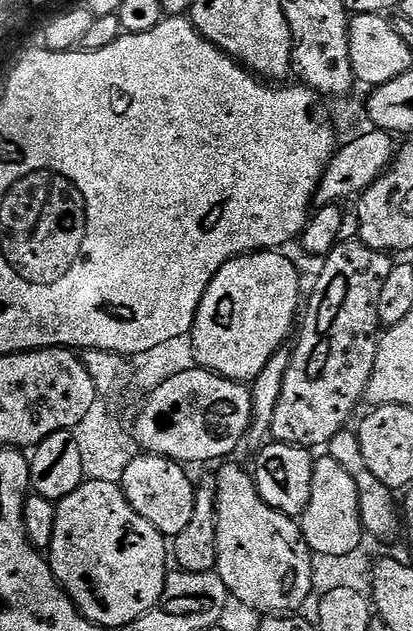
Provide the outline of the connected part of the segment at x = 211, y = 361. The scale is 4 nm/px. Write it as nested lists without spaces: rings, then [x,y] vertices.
[[[274,250],[272,252],[251,252],[247,256],[236,256],[234,260],[228,260],[228,262],[223,265],[219,270],[219,274],[215,274],[211,286],[207,286],[207,290],[203,294],[201,305],[197,311],[197,317],[193,319],[193,327],[191,329],[193,356],[197,359],[194,361],[196,361],[200,367],[206,368],[209,372],[214,372],[220,376],[226,376],[228,380],[251,382],[259,374],[259,370],[263,370],[263,366],[267,366],[267,362],[270,358],[272,358],[280,348],[286,347],[287,341],[285,341],[285,339],[287,339],[289,335],[291,335],[290,337],[294,335],[295,325],[298,323],[299,313],[303,308],[303,292],[301,296],[301,276],[297,273],[296,266],[284,256],[285,254],[284,251]]]

